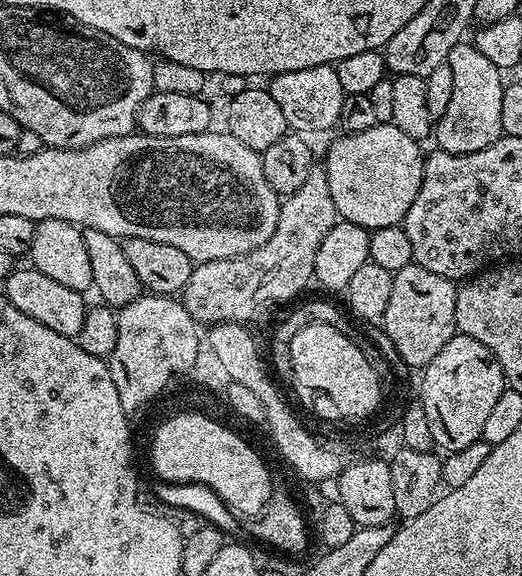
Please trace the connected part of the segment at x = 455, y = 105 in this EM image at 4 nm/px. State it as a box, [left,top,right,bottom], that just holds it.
[435,42,506,154]

